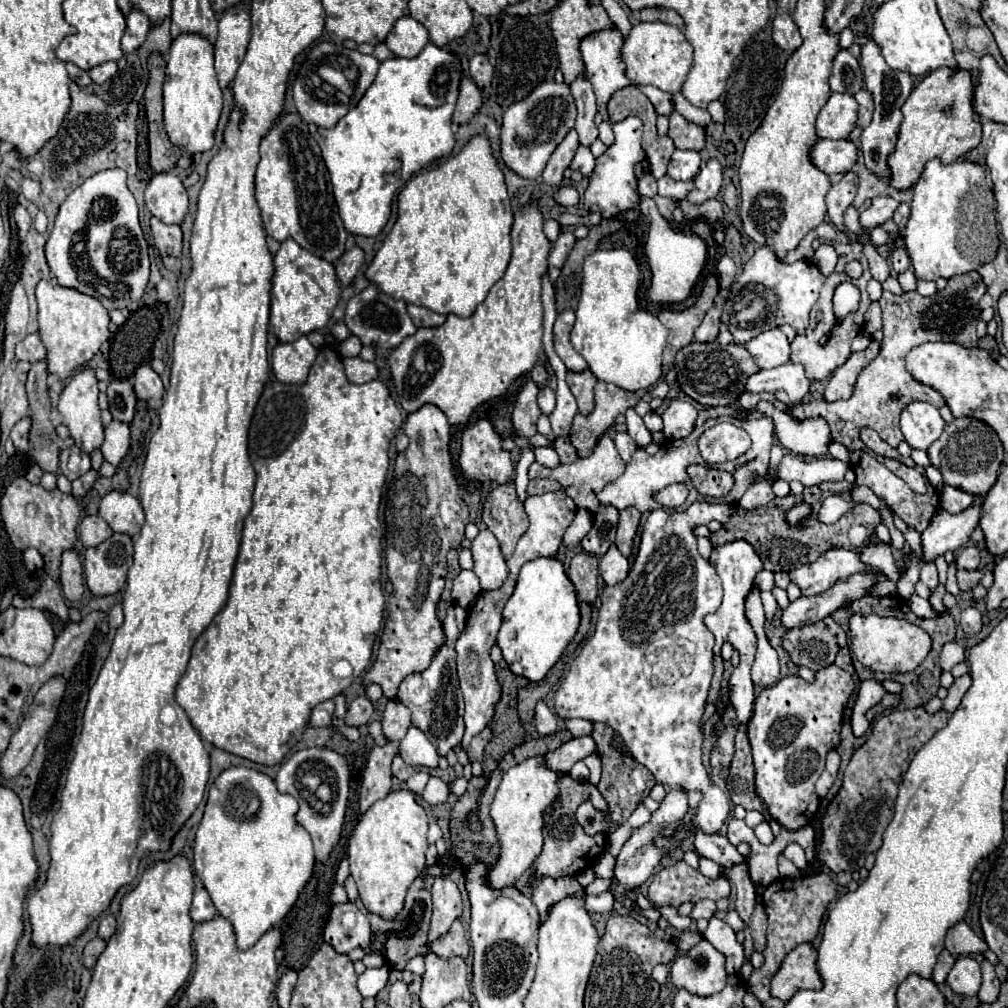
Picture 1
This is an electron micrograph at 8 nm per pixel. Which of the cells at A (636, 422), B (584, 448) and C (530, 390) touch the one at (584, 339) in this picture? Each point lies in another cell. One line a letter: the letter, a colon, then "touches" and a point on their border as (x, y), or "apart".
A: apart
B: touches (619, 386)
C: apart

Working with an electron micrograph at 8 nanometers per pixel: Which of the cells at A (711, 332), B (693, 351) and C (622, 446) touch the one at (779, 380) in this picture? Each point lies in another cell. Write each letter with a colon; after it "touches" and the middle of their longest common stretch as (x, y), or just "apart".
A: apart
B: touches (747, 380)
C: apart

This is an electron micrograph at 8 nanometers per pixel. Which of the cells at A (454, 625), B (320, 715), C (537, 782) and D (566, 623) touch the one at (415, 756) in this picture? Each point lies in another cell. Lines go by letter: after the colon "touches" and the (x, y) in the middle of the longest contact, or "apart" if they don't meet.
A: touches (427, 738)
B: apart
C: apart
D: apart

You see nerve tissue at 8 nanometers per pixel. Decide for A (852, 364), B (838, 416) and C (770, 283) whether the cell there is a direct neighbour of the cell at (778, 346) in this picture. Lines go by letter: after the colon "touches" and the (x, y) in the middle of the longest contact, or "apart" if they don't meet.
A: apart
B: apart
C: touches (760, 333)

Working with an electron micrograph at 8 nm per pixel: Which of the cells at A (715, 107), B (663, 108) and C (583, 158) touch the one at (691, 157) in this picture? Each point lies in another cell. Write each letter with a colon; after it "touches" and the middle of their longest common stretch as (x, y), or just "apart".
A: apart
B: apart
C: apart

